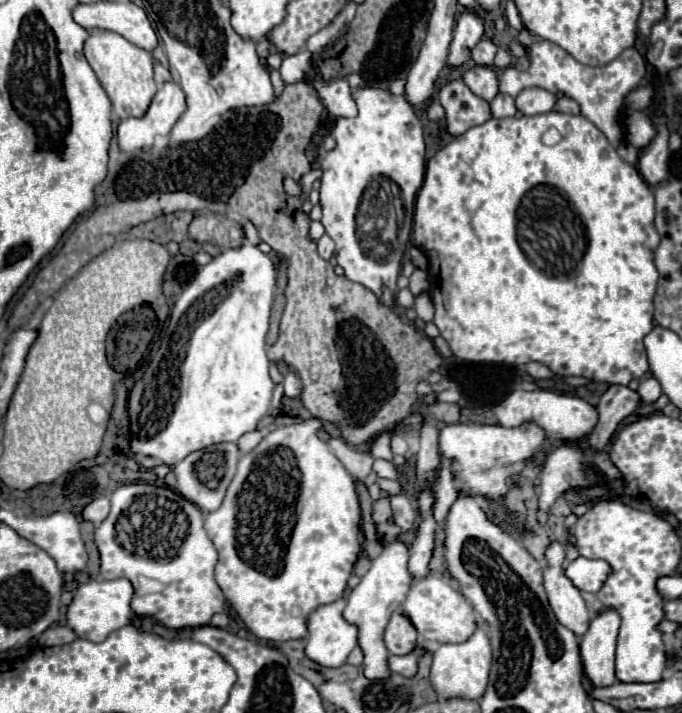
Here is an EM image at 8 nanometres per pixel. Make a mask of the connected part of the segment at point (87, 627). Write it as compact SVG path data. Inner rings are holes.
M116 578L116 580L90 580L78 586L72 604L68 606L68 626L76 632L78 638L92 640L92 642L102 642L110 632L126 626L130 622L132 610L130 610L130 600L132 600L132 584L126 578Z

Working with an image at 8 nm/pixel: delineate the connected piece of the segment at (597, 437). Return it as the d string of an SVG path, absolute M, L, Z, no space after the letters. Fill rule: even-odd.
M610 386L598 402L598 424L588 436L588 444L600 452L622 420L628 418L638 408L638 404L638 392L630 390L628 386Z

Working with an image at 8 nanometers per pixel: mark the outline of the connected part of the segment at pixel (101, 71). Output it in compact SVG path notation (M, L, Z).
M92 28L88 30L88 38L84 42L84 56L92 70L96 72L104 92L108 94L112 102L112 110L118 118L130 118L130 116L142 116L156 94L156 82L154 82L154 62L152 51L146 52L134 44L130 44L124 36L118 36L116 32Z

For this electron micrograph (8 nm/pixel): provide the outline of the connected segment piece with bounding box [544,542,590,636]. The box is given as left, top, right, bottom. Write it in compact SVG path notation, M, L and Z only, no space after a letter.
M552 542L546 548L546 570L544 588L550 606L560 624L570 628L576 636L582 636L590 624L590 612L582 598L582 592L574 588L572 580L564 574L566 548L562 542Z

